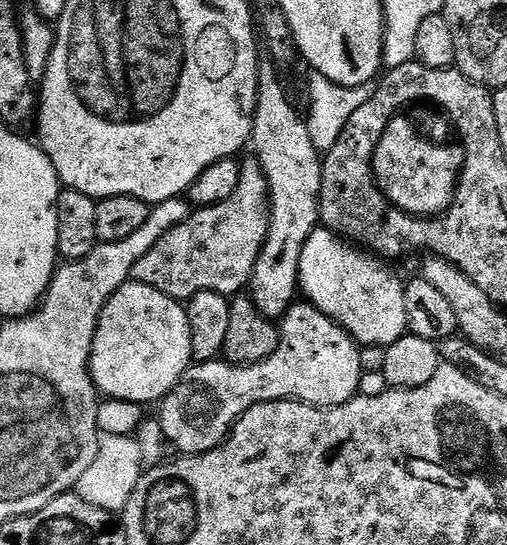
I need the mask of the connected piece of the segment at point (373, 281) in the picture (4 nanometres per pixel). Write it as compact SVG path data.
M316 229L308 240L304 243L304 251L301 253L301 265L299 266L299 289L305 296L306 302L309 302L317 308L321 313L325 313L334 323L339 324L356 343L360 345L374 345L376 347L388 348L392 343L396 343L402 335L408 334L407 318L405 317L405 283L399 280L393 272L390 271L388 264L384 260L376 257L374 254L368 253L366 250L360 249L347 242L346 239L339 238L331 231L326 229Z

